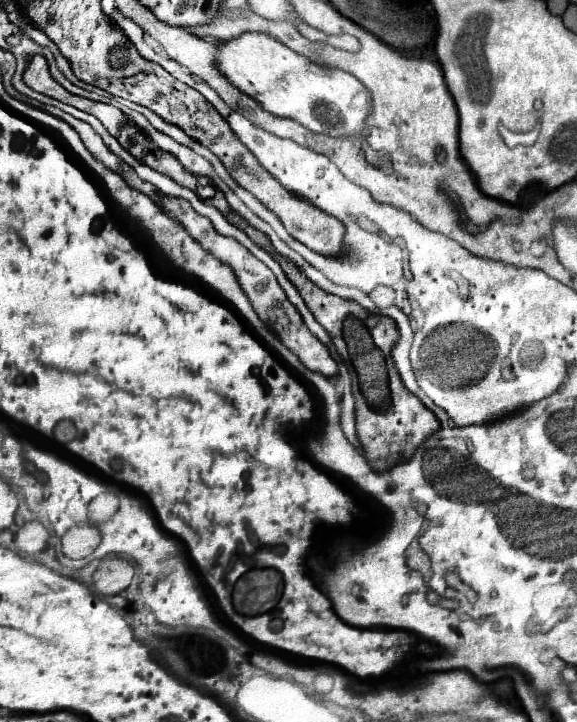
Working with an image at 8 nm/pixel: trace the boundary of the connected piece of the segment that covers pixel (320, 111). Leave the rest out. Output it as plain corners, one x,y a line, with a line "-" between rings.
242,33
240,37
232,37
228,41
222,41
220,49
216,53
214,65
224,77
228,77
228,81
240,93
244,93
244,95
252,97
254,101
258,101
264,111
268,111
276,117
294,119
294,121
302,123
304,127
308,127
314,133
354,135
354,133
360,131
360,125
364,125
364,121
368,119
370,93
368,93
368,89
364,89
364,85
360,85
360,81
356,77
352,77
350,73
346,73
342,69
320,67
320,65
308,61
306,57
294,53
292,49
282,45
280,41
272,39
270,35

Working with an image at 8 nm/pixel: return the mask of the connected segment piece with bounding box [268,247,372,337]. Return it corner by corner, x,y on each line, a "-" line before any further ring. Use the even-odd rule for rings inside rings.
272,247
268,251
280,263
280,267
282,267
284,275
290,279
290,283
298,289
300,297
304,299
304,303
308,305
308,309
316,321
324,321
324,325
328,325
328,321
332,321
332,313
340,313
340,337
342,337
342,321
348,313
354,313
368,325
370,335
372,335
372,313
368,309
358,305
356,301
342,299
342,297
322,291
316,283
312,283
308,277
304,277
304,273
300,273
300,269
292,261
282,259
-
368,319
370,319
370,323
368,323

